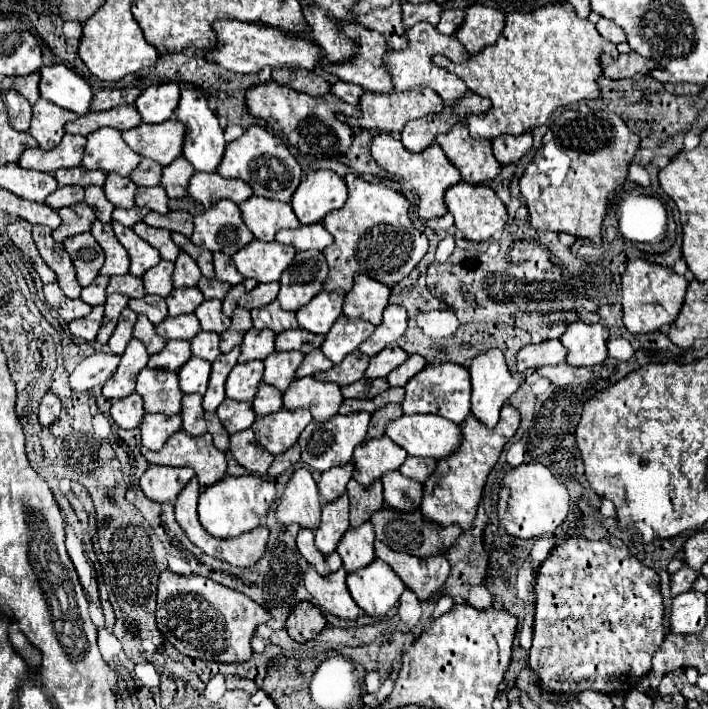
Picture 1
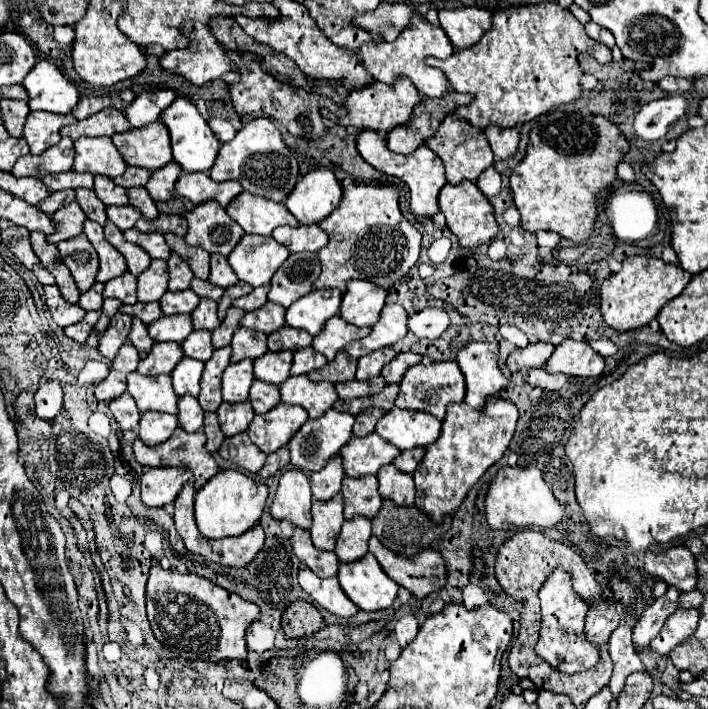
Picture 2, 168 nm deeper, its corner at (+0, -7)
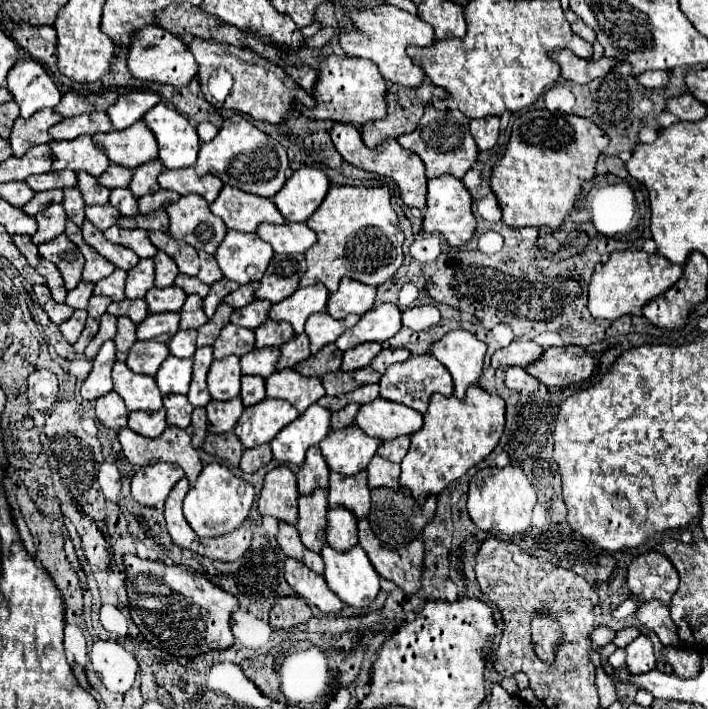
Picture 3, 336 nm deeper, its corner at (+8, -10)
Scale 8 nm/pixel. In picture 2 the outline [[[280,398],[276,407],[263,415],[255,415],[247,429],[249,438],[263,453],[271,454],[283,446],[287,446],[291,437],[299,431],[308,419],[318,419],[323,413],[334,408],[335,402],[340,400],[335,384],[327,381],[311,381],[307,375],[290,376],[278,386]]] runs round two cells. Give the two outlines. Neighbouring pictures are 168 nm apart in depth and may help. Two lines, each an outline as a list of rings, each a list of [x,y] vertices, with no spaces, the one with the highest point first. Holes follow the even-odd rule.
[[[307,375],[290,376],[278,387],[281,402],[300,405],[307,411],[308,419],[318,419],[340,400],[335,384],[311,381]]]
[[[279,402],[263,415],[255,415],[247,429],[249,438],[263,453],[271,454],[287,446],[291,437],[308,421],[308,414],[300,405]]]

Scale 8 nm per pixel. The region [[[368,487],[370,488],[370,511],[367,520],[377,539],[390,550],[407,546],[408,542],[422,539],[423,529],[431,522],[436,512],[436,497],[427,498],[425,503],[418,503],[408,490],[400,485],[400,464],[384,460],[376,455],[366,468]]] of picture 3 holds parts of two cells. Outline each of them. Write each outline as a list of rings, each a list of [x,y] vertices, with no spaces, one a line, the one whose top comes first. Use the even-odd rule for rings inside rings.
[[[376,455],[367,466],[366,471],[370,491],[382,487],[394,491],[402,488],[402,485],[400,485],[400,464],[384,460],[384,458]]]
[[[385,487],[374,488],[370,491],[370,511],[367,520],[377,539],[385,547],[395,550],[407,546],[408,542],[422,539],[423,529],[435,516],[436,504],[436,497],[427,498],[425,503],[420,504],[403,488],[398,491]]]

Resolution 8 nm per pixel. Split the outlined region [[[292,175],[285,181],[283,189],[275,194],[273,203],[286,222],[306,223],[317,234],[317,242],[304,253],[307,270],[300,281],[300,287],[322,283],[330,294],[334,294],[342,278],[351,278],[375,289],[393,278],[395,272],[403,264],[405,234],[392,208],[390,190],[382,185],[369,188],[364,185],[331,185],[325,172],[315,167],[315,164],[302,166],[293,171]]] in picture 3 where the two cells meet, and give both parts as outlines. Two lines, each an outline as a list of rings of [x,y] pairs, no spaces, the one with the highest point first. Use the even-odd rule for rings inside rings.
[[[315,164],[302,166],[292,175],[285,181],[283,189],[275,194],[273,203],[286,222],[306,223],[321,206],[330,180]]]
[[[330,185],[321,206],[306,222],[317,234],[317,242],[304,253],[307,270],[300,287],[322,283],[334,294],[342,278],[351,278],[375,289],[393,278],[403,264],[405,234],[392,208],[389,192],[382,185],[369,188]]]

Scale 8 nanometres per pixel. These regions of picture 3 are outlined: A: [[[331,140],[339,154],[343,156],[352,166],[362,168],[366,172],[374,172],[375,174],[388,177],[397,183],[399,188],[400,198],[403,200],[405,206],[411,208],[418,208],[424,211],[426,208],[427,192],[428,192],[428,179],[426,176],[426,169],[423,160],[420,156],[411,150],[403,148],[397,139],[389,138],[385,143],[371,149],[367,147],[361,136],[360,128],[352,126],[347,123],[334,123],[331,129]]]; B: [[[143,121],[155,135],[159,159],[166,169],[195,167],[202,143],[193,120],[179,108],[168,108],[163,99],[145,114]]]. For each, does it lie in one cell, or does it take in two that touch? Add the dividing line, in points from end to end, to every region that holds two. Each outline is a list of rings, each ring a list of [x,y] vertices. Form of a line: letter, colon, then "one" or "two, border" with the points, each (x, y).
A: one
B: one

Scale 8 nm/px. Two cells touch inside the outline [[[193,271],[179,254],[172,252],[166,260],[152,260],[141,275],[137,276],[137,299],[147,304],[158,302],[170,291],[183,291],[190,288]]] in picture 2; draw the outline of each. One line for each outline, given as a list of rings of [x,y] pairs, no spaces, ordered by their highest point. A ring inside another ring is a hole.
[[[172,252],[166,262],[168,265],[168,290],[183,291],[183,289],[190,288],[194,276],[186,261],[179,254]]]
[[[152,260],[141,275],[137,276],[137,299],[147,304],[158,302],[168,290],[168,265],[166,260]]]

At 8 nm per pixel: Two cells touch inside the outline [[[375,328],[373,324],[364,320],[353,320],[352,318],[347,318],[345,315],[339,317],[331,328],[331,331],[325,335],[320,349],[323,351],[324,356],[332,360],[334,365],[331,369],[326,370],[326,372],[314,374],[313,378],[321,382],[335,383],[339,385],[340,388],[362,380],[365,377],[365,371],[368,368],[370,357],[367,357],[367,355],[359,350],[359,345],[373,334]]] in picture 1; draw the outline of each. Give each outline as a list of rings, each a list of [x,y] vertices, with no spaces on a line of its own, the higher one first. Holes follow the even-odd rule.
[[[342,315],[325,335],[320,350],[333,364],[340,364],[351,352],[359,349],[359,345],[373,334],[375,328],[364,320],[353,320]]]
[[[355,350],[344,358],[340,364],[334,364],[326,372],[318,372],[313,375],[315,380],[321,382],[332,382],[343,388],[365,377],[365,371],[368,368],[370,357],[363,354],[361,350]]]

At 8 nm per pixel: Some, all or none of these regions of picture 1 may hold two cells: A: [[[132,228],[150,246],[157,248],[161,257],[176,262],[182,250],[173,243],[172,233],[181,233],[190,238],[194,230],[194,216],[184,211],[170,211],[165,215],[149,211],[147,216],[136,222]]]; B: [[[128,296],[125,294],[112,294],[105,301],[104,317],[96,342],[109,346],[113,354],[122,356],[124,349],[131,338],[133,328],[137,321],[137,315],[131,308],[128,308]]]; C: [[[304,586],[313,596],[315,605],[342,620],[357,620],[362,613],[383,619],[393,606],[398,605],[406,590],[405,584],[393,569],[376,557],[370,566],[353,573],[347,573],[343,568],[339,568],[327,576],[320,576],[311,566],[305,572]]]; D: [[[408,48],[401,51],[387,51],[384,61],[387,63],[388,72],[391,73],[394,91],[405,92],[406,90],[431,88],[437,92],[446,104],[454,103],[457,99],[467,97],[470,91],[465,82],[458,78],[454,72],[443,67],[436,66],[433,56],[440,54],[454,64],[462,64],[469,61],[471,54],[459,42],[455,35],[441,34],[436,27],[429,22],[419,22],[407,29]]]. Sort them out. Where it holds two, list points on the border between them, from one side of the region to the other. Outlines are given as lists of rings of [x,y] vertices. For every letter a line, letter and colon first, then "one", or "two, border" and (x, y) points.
A: two, border (141, 221), (151, 226), (163, 227), (172, 232)
B: two, border (127, 308), (125, 307), (118, 315), (114, 330), (108, 338), (108, 343)
C: two, border (348, 573), (345, 582), (346, 587), (354, 603), (362, 612)
D: one

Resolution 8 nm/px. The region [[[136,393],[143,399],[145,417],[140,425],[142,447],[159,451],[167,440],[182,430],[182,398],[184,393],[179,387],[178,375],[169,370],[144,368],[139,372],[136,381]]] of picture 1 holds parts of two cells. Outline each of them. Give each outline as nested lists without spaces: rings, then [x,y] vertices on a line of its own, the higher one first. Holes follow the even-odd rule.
[[[145,367],[137,376],[136,393],[143,399],[145,413],[176,416],[181,412],[184,393],[175,372]]]
[[[145,413],[140,425],[142,447],[152,451],[159,451],[167,440],[182,430],[182,418],[165,416],[163,414]]]

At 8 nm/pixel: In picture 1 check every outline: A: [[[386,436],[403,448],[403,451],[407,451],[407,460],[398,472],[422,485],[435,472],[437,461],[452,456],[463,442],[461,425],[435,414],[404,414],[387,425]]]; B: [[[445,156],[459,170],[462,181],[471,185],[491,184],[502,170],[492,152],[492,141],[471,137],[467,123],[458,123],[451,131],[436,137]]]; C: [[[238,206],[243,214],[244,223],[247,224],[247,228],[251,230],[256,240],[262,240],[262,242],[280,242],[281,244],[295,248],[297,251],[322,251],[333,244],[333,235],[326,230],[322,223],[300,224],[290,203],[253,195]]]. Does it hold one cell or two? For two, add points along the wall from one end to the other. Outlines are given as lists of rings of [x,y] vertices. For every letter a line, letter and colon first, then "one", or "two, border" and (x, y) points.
A: two, border (408, 457), (413, 455), (420, 458), (432, 458), (436, 461)
B: one
C: two, border (302, 225), (296, 228), (281, 229), (274, 236), (275, 240)

